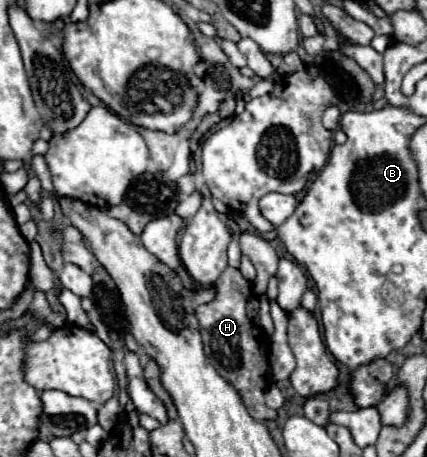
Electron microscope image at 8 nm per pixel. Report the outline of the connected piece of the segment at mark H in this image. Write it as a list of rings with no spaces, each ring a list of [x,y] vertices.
[[[226,266],[226,270],[222,272],[222,276],[220,276],[220,278],[216,280],[216,284],[214,284],[214,300],[212,300],[210,304],[198,306],[198,308],[196,308],[196,318],[198,318],[198,322],[200,322],[200,334],[202,334],[206,358],[208,358],[210,364],[216,368],[216,372],[218,372],[226,382],[230,382],[230,384],[238,390],[238,394],[240,394],[240,398],[242,398],[242,402],[244,402],[248,414],[250,414],[254,420],[264,422],[264,420],[276,420],[276,418],[278,418],[278,412],[276,412],[276,410],[270,410],[270,408],[264,404],[264,390],[266,390],[266,386],[268,386],[268,384],[266,384],[266,374],[268,374],[268,348],[270,348],[268,344],[270,344],[270,340],[268,340],[268,336],[264,336],[262,330],[246,316],[246,304],[248,304],[248,298],[250,298],[250,296],[252,296],[252,284],[240,274],[238,268]]]

